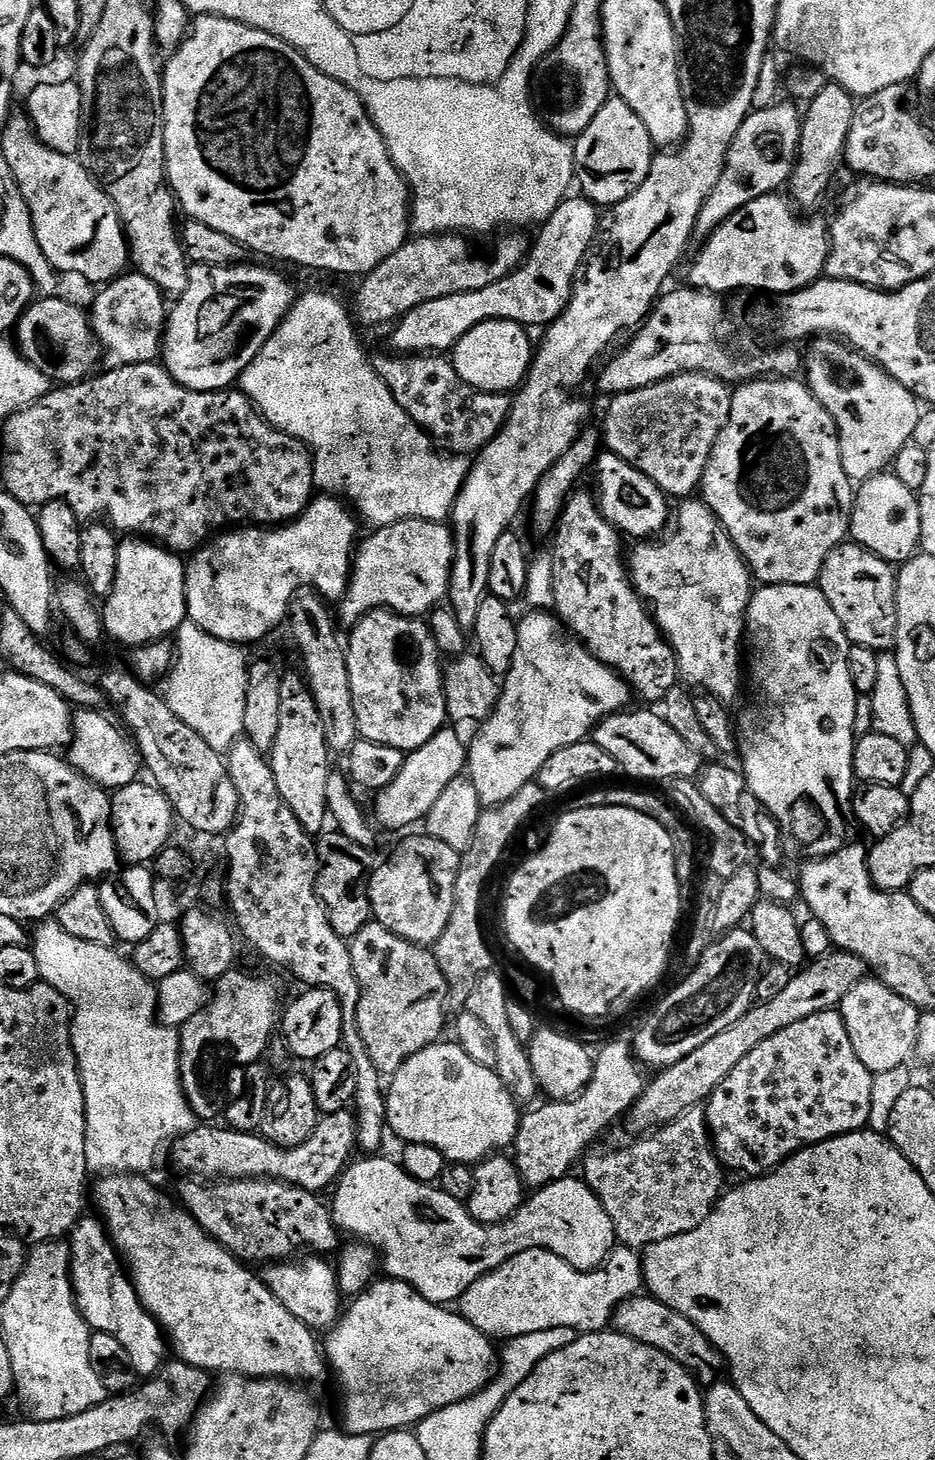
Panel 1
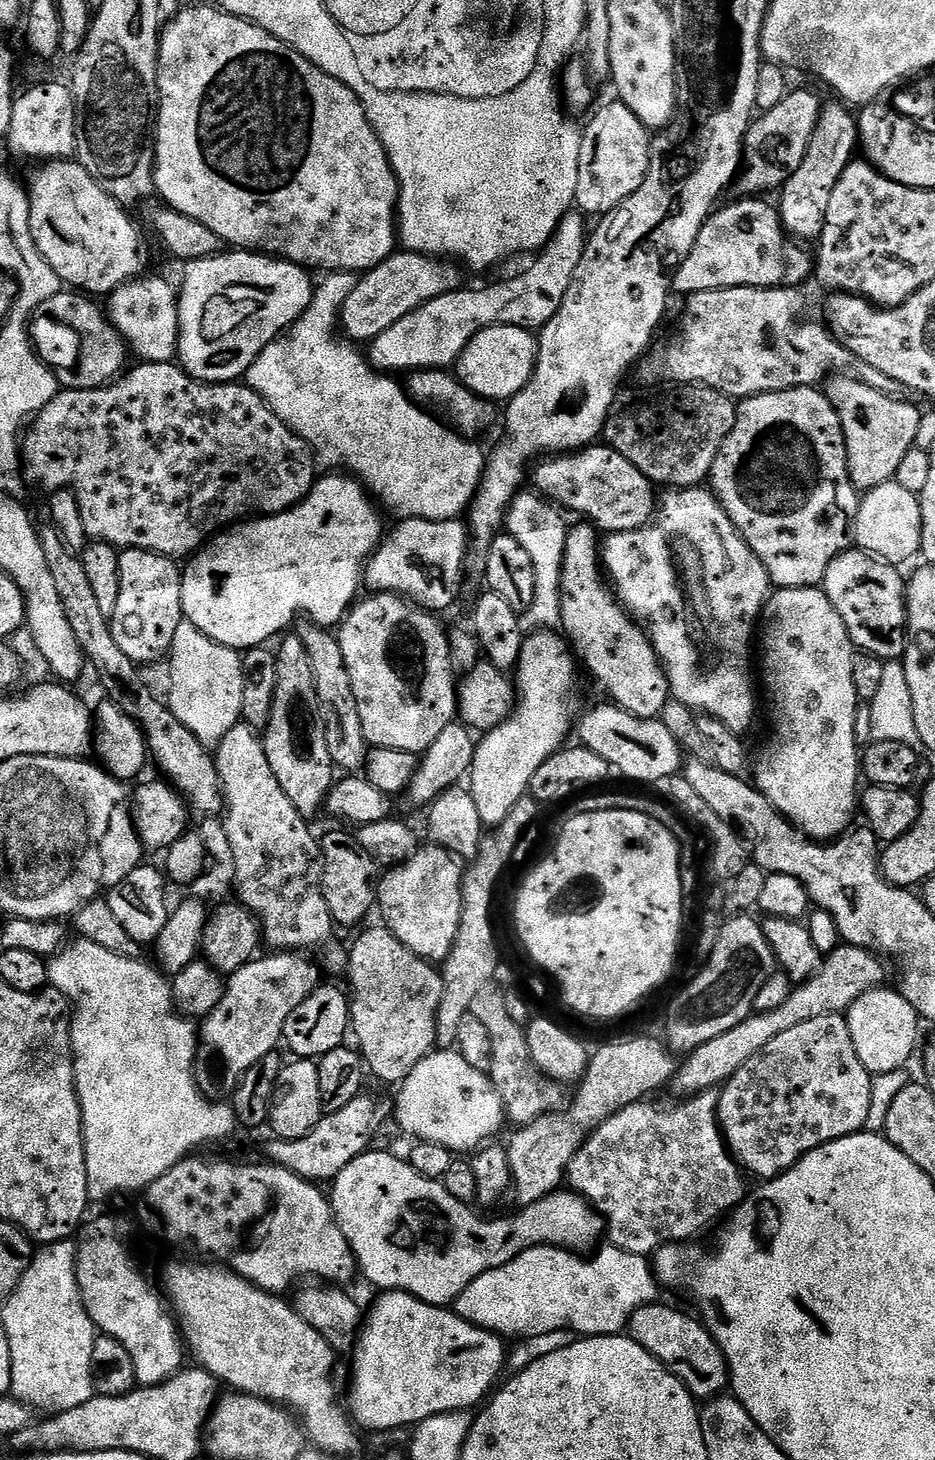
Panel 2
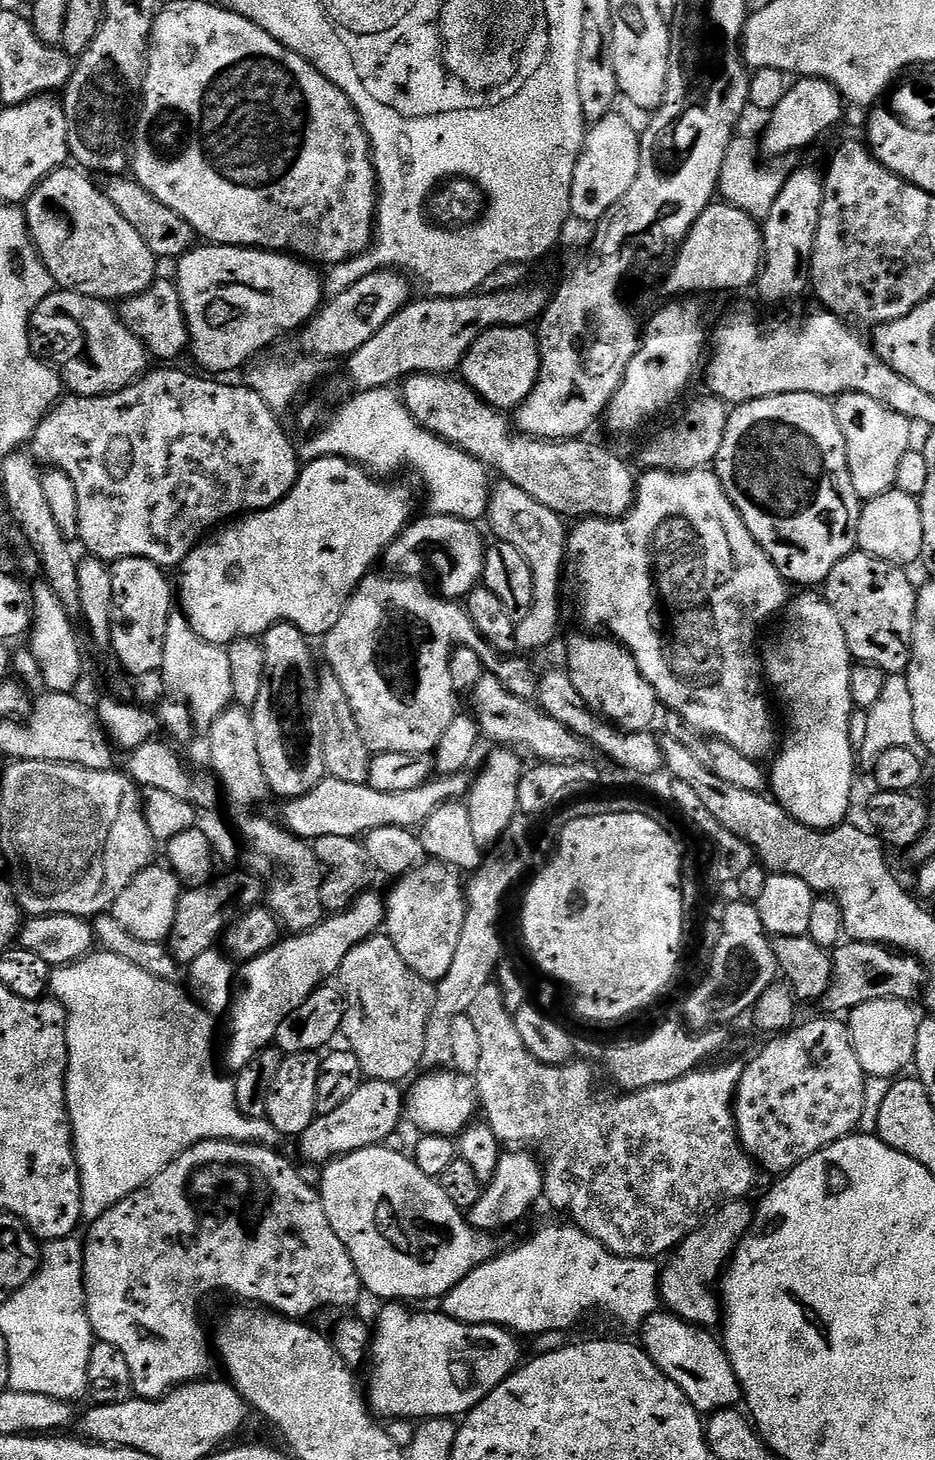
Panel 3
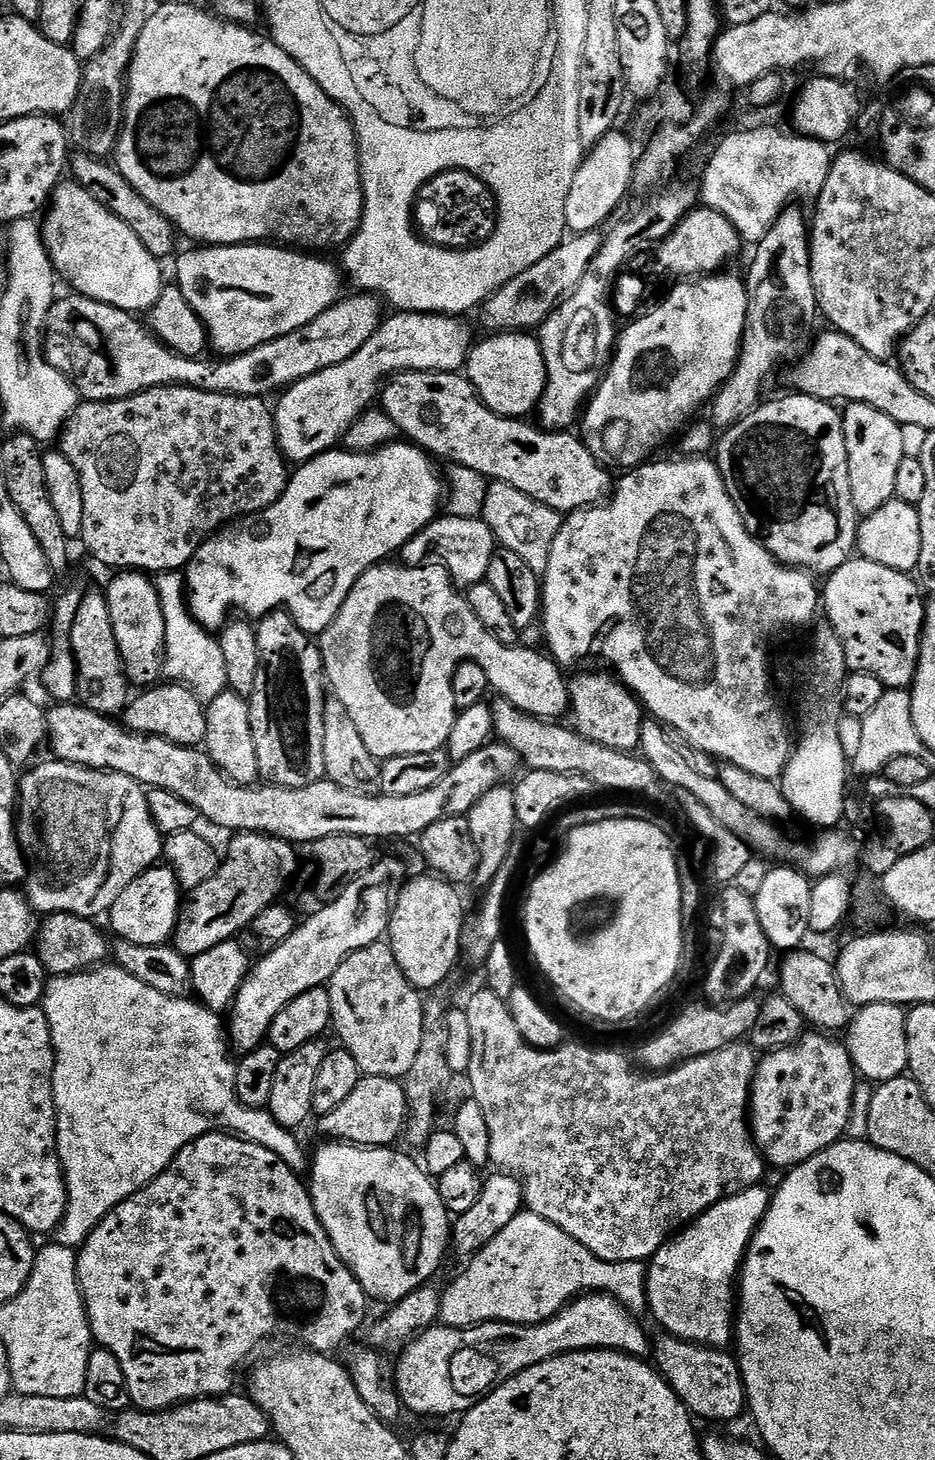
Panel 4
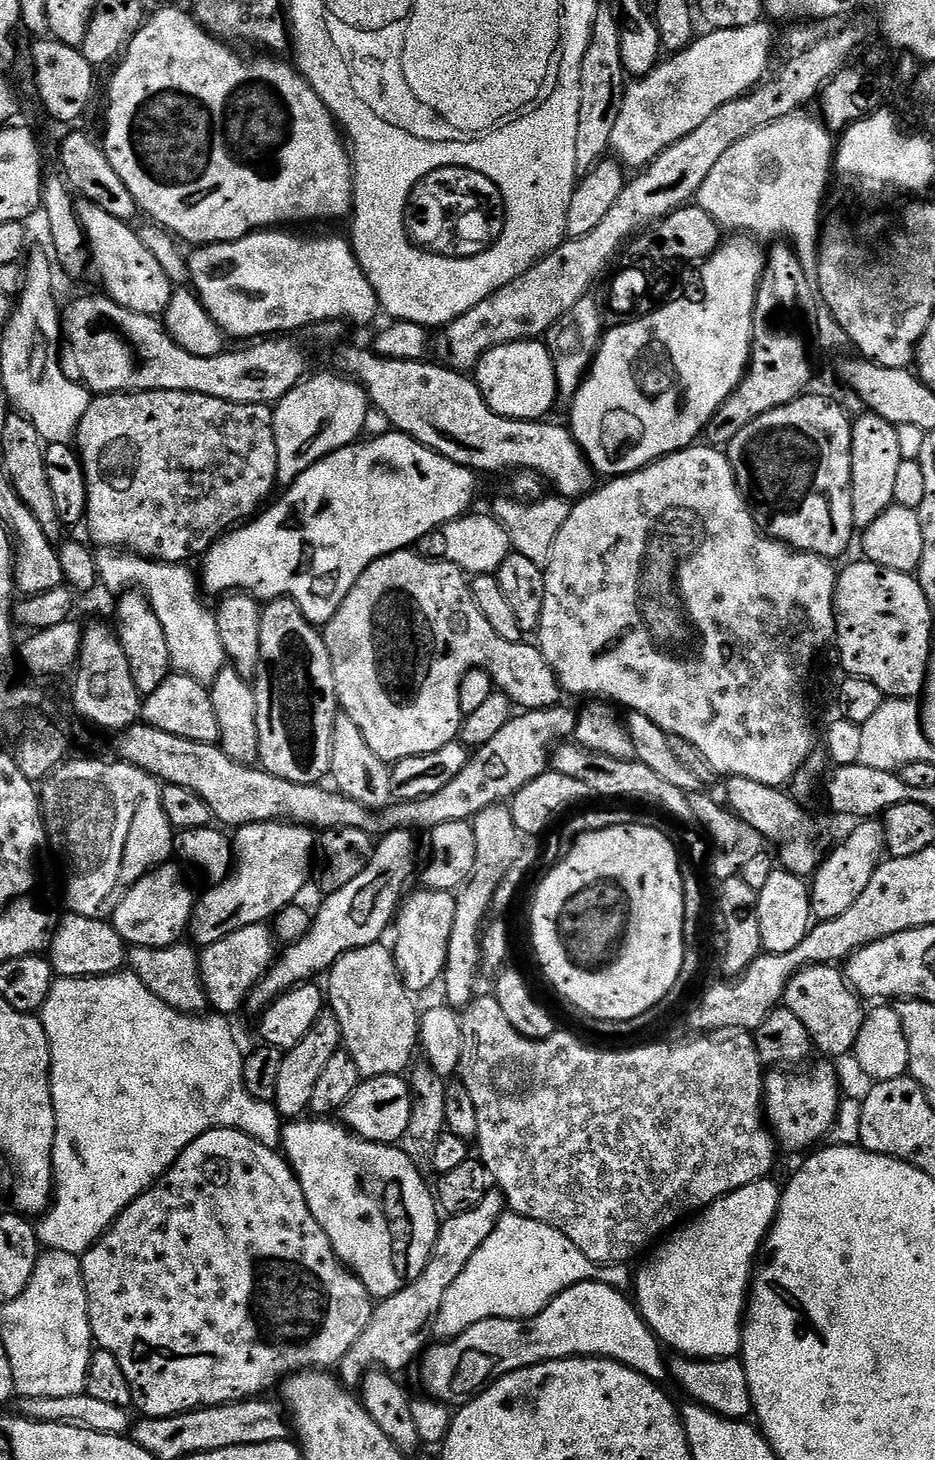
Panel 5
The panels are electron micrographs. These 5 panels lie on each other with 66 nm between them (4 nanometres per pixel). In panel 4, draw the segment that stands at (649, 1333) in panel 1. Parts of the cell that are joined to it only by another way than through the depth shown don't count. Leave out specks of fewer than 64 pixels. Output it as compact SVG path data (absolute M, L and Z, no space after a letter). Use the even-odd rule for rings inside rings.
M676 1342L673 1345L672 1364L684 1372L667 1373L666 1379L693 1417L700 1419L701 1416L704 1420L736 1420L740 1415L745 1415L744 1380L740 1376L737 1357L731 1351L713 1351L712 1372L696 1372L700 1368L700 1360L696 1357L697 1349L684 1342Z

